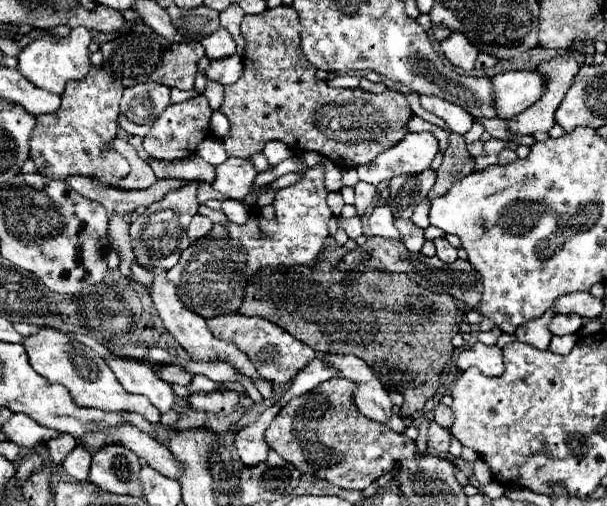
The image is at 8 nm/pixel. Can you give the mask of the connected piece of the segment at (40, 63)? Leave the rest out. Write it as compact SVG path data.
M86 27L72 29L72 33L68 37L62 37L60 41L54 41L50 37L34 39L32 43L28 43L20 51L18 69L36 87L60 95L64 91L64 85L70 79L84 79L88 75L88 71L92 67L90 65L90 51L88 51L90 41L92 41L92 37L90 37L90 31Z

